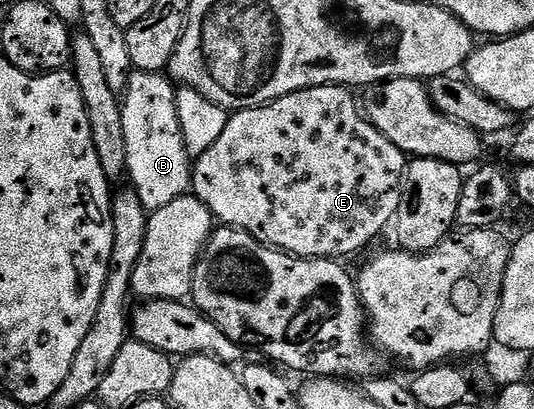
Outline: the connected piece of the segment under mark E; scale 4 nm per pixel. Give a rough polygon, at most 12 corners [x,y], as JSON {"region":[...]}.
{"region":[[345,85],[230,113],[215,222],[295,259],[391,228],[407,154]]}

